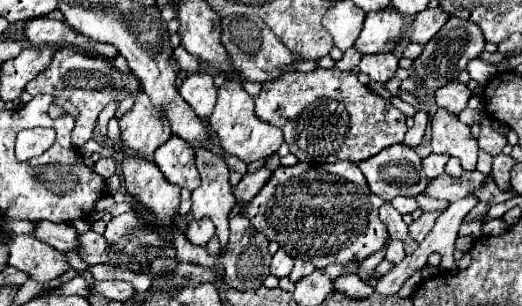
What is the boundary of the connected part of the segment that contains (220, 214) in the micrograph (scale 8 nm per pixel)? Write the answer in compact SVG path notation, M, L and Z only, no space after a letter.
M211 149L197 151L197 169L201 175L201 185L193 191L191 215L193 219L211 219L215 225L215 237L221 249L229 241L229 213L237 203L231 195L229 169L225 161Z

